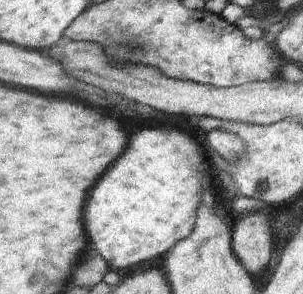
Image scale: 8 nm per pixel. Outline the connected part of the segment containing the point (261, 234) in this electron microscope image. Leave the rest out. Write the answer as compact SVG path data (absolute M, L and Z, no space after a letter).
M248 212L241 214L232 230L234 256L250 276L256 276L262 269L269 267L275 247L271 220L270 212Z

